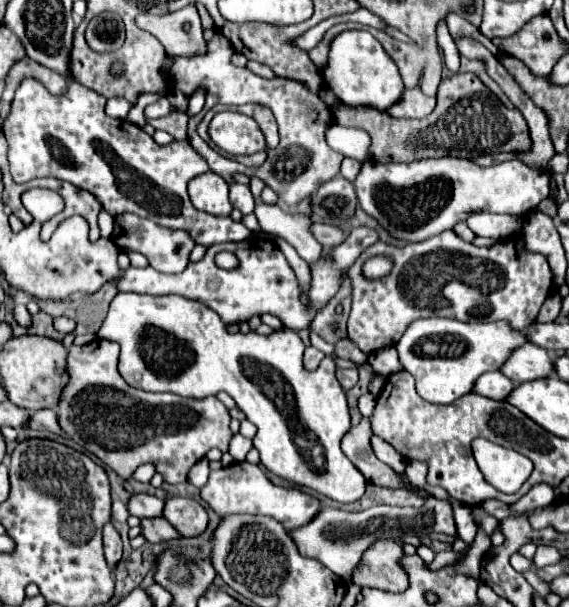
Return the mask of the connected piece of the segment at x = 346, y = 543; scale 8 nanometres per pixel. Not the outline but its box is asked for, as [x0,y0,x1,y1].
[291,494,455,582]

